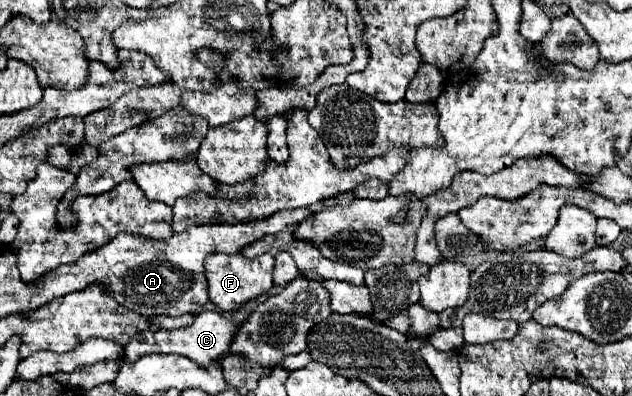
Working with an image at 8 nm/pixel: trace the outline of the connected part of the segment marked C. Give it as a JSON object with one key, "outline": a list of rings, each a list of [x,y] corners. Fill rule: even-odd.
{"outline":[[[202,311],[194,317],[194,323],[188,327],[180,327],[180,329],[172,329],[172,331],[158,329],[156,333],[146,329],[142,333],[136,333],[136,337],[126,345],[126,361],[136,361],[138,357],[142,357],[146,353],[176,353],[176,355],[184,355],[204,367],[214,361],[222,361],[226,357],[228,345],[232,343],[236,331],[238,331],[236,321],[226,319],[222,313],[216,313],[216,311]]]}

